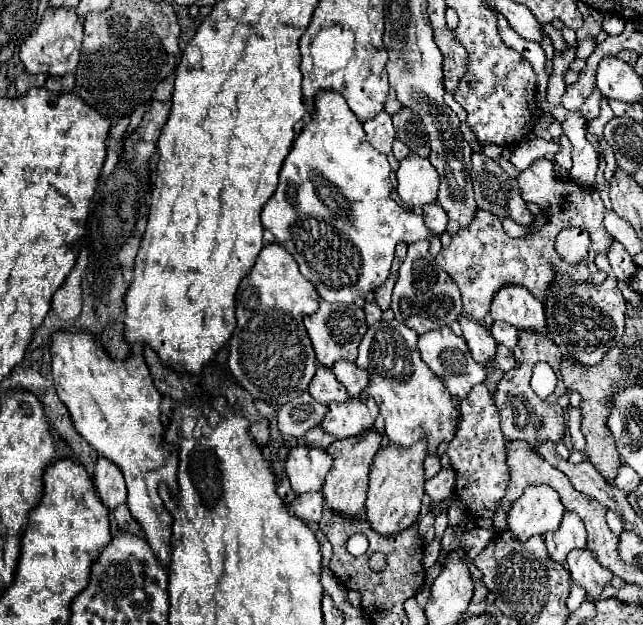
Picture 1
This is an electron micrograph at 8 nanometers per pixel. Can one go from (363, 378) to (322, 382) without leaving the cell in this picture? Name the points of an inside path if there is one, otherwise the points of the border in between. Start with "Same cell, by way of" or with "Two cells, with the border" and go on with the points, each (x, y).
Two cells, with the border (332, 368), (333, 375), (335, 375), (335, 377), (337, 377), (337, 379), (345, 386), (345, 389), (347, 389), (347, 391), (349, 392), (350, 398)

